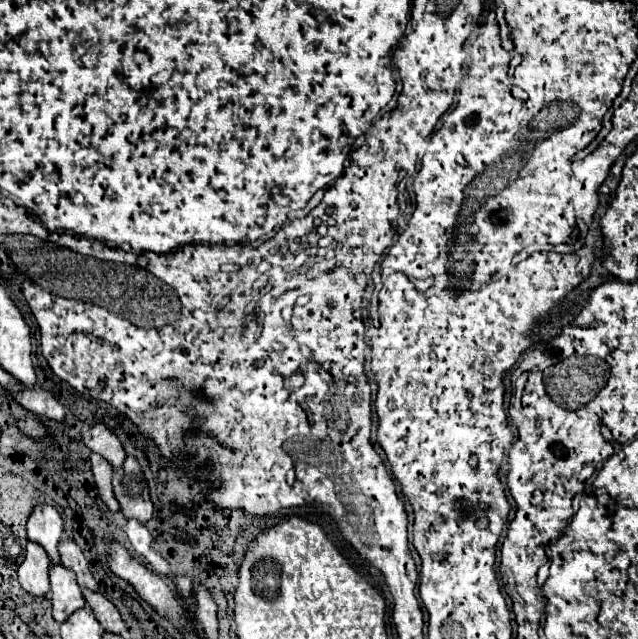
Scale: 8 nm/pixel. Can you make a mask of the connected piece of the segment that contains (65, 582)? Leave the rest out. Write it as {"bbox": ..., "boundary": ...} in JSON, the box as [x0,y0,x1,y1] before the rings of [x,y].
{"bbox":[50,564,84,622],"boundary":[[[62,564],[50,566],[50,600],[52,600],[52,616],[56,622],[66,622],[70,614],[84,608],[84,596],[76,582],[76,574]]]}

